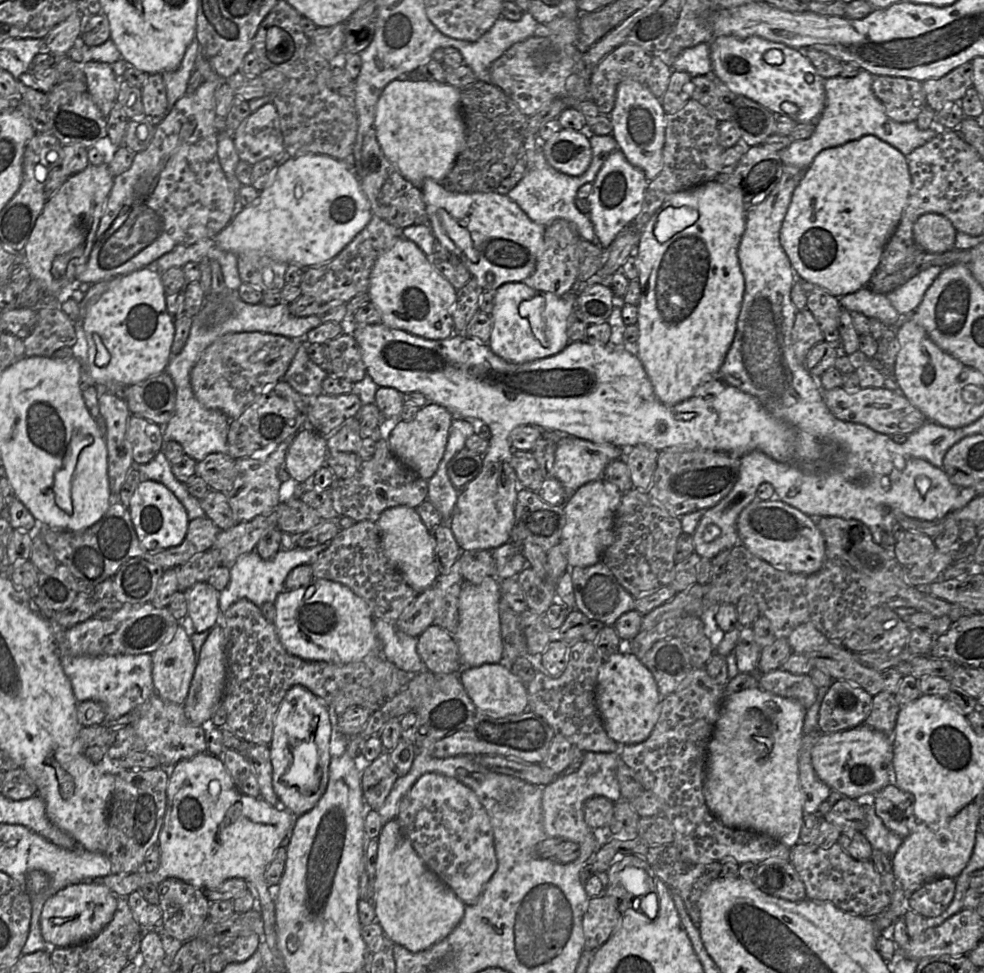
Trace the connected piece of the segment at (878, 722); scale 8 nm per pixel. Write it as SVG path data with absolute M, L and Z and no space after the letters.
M883 690L873 696L872 710L861 725L868 725L883 732L888 737L892 737L893 742L899 711L900 704L897 702L895 694Z

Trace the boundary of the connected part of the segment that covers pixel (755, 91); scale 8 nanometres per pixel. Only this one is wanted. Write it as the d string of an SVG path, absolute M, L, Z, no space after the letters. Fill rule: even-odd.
M719 36L709 44L712 73L734 93L746 96L774 114L792 118L797 124L816 122L825 108L825 78L818 74L809 58L795 48L759 36L740 39Z

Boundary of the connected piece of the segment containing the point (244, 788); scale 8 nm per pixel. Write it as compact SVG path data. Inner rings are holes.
M226 749L223 763L237 789L244 795L260 797L260 789L254 769L247 758L233 749Z

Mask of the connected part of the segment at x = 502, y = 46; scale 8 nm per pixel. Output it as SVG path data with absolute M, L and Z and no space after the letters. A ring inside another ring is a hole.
M529 11L524 12L518 21L501 15L477 41L454 39L453 45L459 48L464 63L473 70L477 79L491 83L491 64L513 44L534 35L539 26L543 24L538 23Z

